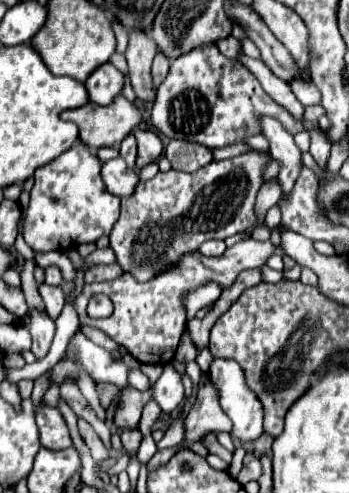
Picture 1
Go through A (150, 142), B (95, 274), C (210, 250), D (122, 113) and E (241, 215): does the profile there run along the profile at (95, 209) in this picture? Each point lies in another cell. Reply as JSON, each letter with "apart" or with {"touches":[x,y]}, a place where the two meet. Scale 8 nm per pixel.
{"A":"apart","B":"apart","C":"apart","D":{"touches":[87,145]},"E":{"touches":[117,218]}}

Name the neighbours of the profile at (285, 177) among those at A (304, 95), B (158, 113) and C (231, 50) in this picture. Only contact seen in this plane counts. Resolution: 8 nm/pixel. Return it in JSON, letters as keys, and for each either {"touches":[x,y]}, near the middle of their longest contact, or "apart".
{"A":"apart","B":{"touches":[277,121]},"C":"apart"}

